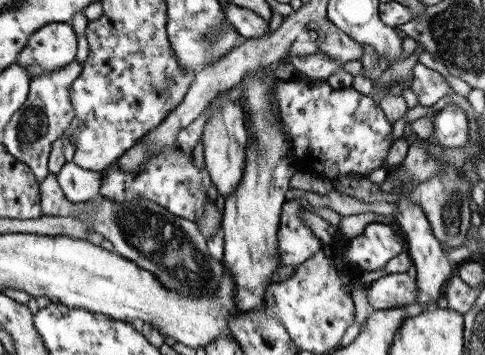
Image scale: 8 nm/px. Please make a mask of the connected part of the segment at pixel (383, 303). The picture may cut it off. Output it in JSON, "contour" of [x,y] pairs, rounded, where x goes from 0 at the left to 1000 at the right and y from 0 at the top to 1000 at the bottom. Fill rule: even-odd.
{"contour":[[[847,766],[800,772],[767,792],[757,811],[759,851],[775,873],[837,868],[862,854],[862,794]]]}

